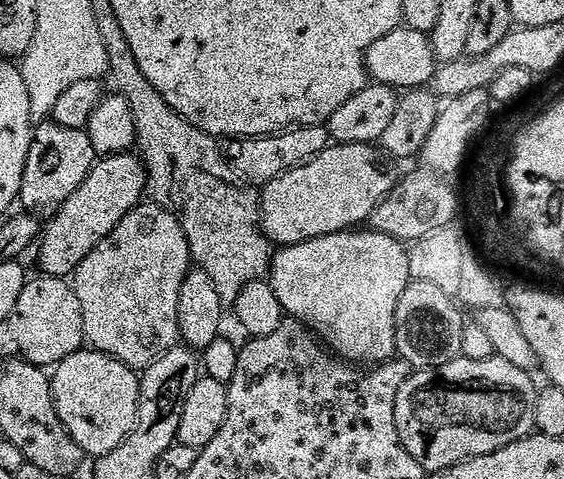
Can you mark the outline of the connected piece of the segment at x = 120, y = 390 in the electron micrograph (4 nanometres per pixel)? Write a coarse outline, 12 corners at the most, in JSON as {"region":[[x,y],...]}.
{"region":[[80,350],[51,376],[57,414],[88,457],[139,417],[140,377]]}

